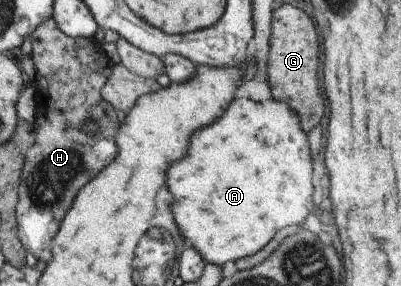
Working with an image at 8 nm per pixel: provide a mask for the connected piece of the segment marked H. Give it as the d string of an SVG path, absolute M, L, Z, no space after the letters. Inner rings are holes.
M52 17L35 30L30 51L38 88L34 126L39 130L39 142L27 154L17 214L19 240L38 262L45 263L53 260L53 240L67 212L78 200L79 192L117 158L117 136L121 126L115 108L102 96L114 71L99 42L67 36ZM89 120L99 124L97 134L85 130L85 122Z

